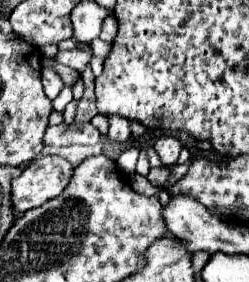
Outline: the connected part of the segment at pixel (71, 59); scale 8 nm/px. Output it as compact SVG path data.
M74 48L68 52L58 52L56 54L56 62L74 68L78 74L84 72L84 68L90 62L90 48Z

